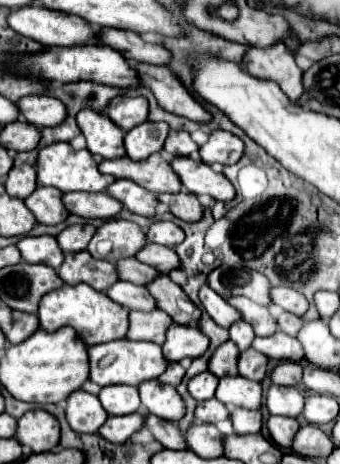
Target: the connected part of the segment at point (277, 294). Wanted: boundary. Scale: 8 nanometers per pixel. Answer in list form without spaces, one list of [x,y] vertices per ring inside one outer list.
[[[273,287],[271,289],[271,303],[279,305],[281,309],[295,313],[295,315],[303,315],[309,307],[307,299],[289,287]]]

